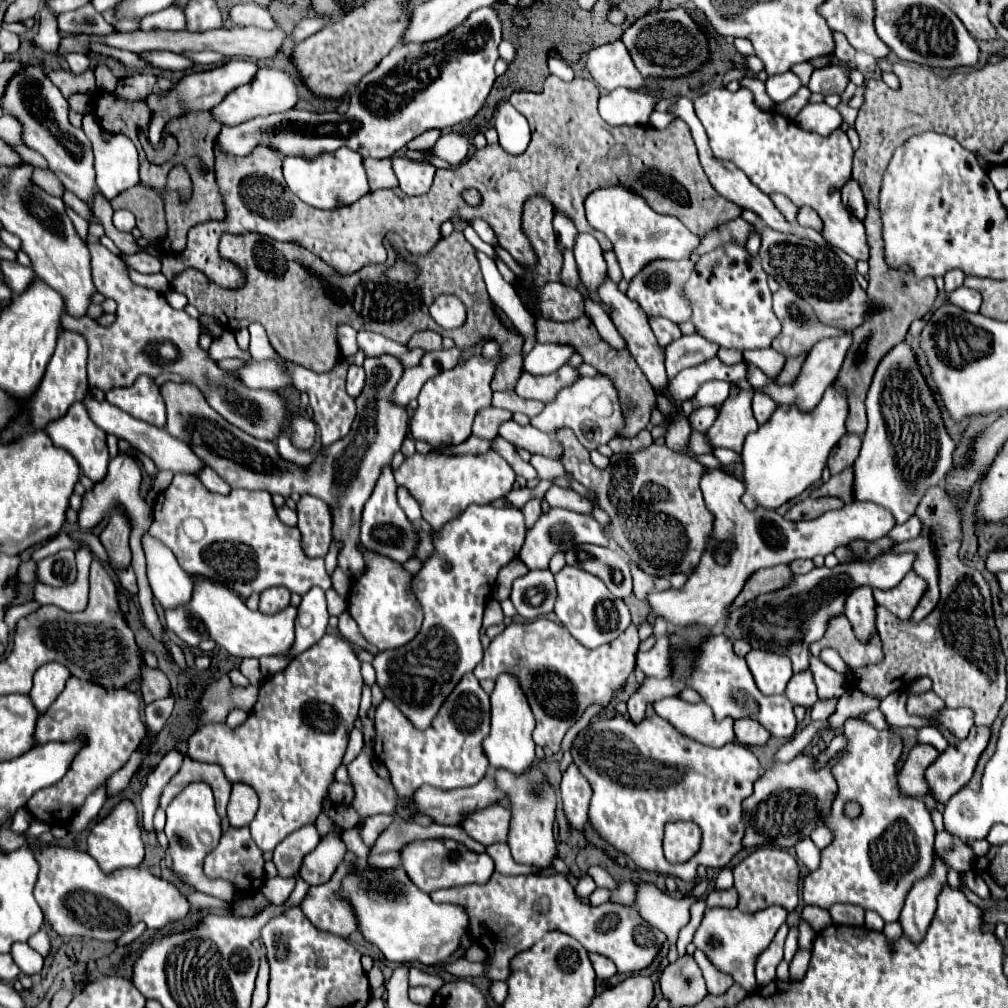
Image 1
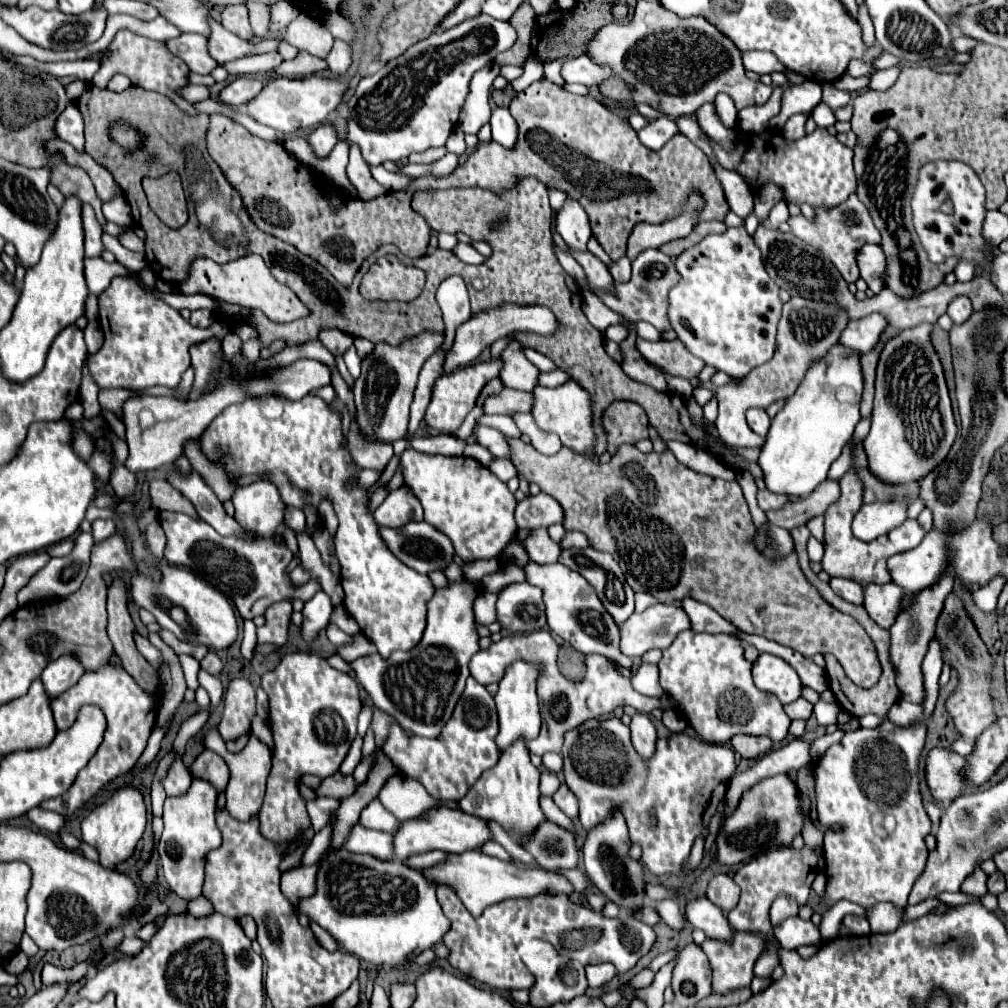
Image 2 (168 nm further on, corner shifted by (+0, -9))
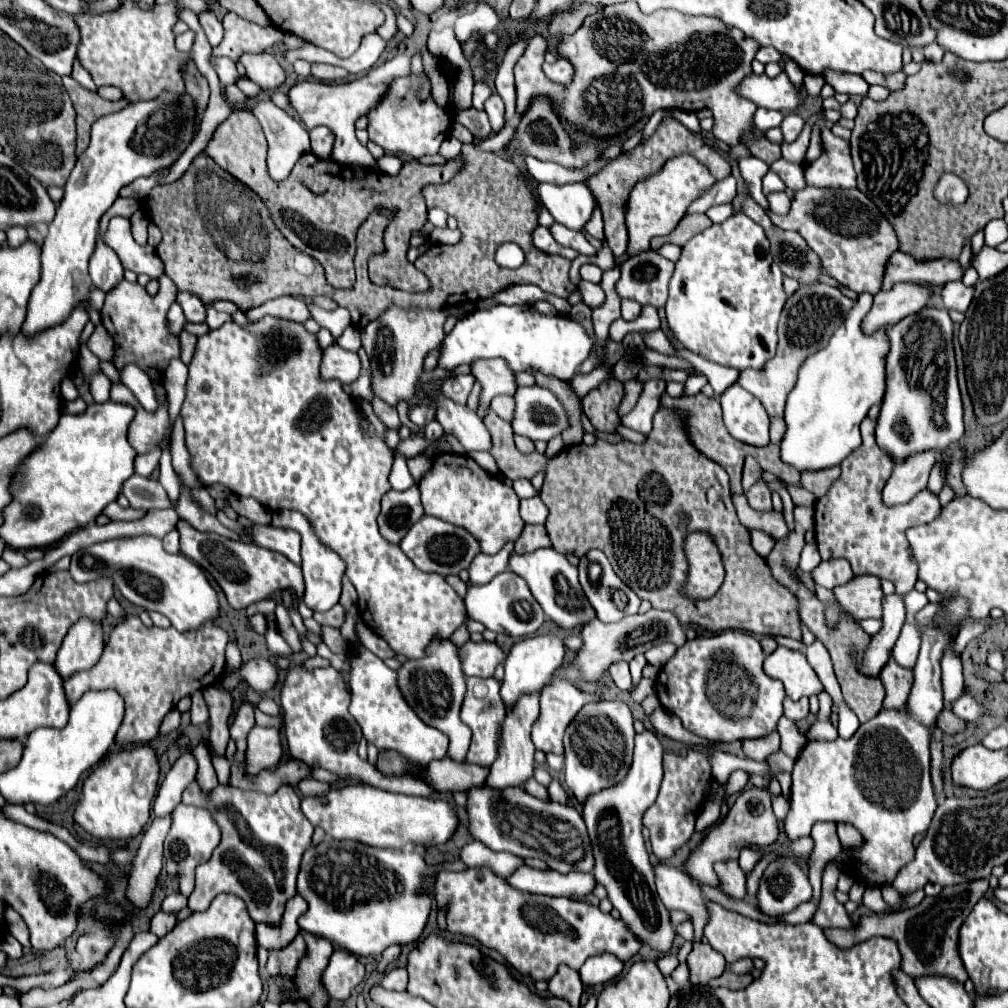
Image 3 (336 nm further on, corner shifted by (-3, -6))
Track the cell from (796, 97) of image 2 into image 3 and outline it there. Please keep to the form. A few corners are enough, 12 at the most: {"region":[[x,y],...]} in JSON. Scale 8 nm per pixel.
{"region":[[781,70],[777,78],[751,74],[739,94],[757,106],[793,112],[801,90]]}

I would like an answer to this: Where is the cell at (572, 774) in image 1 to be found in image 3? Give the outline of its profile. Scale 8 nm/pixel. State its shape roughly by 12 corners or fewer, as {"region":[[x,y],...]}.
{"region":[[557,780],[549,784],[551,800],[559,804],[569,802],[569,794],[561,788]]}

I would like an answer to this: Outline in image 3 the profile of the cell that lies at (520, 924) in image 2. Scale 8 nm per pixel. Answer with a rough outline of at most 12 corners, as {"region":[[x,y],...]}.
{"region":[[489,868],[441,872],[451,934],[549,980],[643,944],[589,902],[517,892]]}

